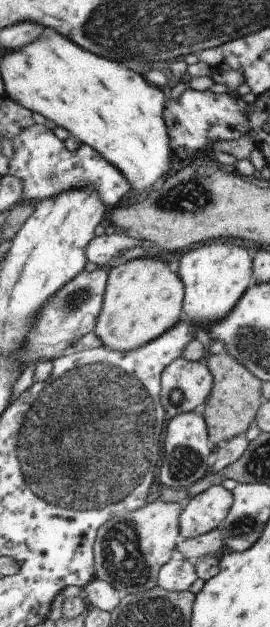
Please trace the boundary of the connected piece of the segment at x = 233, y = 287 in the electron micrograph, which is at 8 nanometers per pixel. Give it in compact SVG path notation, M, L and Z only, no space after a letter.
M219 239L211 245L201 245L179 257L177 264L179 277L185 283L184 319L193 327L203 329L217 321L227 319L239 303L239 297L254 285L254 261L249 258L247 249L233 239Z

